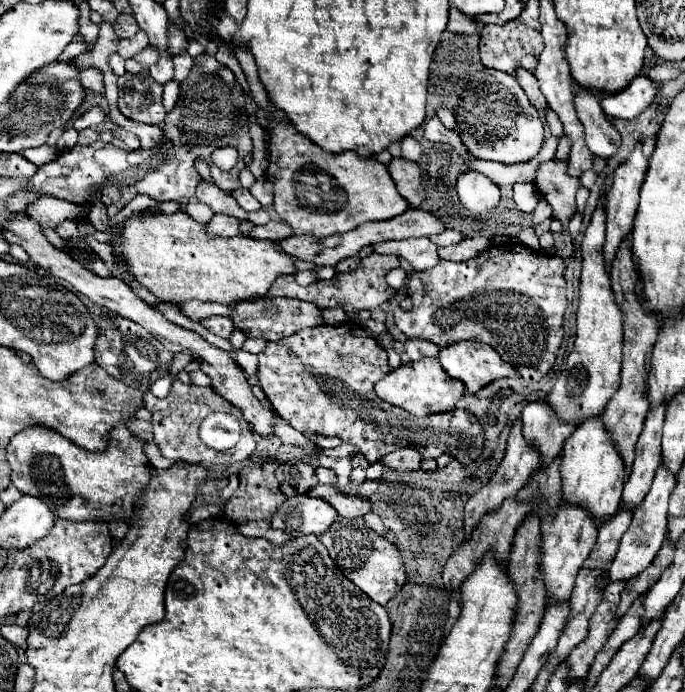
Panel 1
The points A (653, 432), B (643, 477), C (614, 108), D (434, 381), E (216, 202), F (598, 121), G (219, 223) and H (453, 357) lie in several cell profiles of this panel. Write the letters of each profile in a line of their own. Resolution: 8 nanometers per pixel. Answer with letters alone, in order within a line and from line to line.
A B
C
D
E
F
G
H

